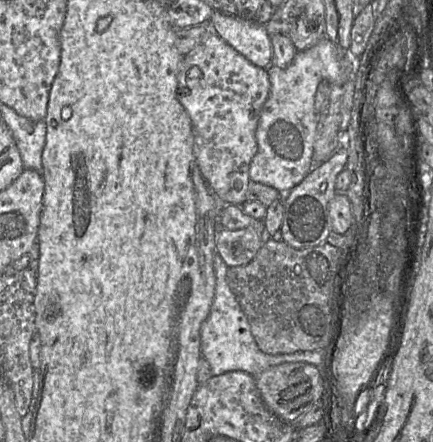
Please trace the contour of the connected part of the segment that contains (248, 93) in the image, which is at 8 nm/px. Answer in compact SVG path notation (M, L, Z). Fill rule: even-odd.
M207 31L202 40L182 58L177 75L177 97L191 120L195 157L212 194L227 204L242 205L246 201L249 168L258 151L256 128L269 91L267 68L249 62L214 31Z

